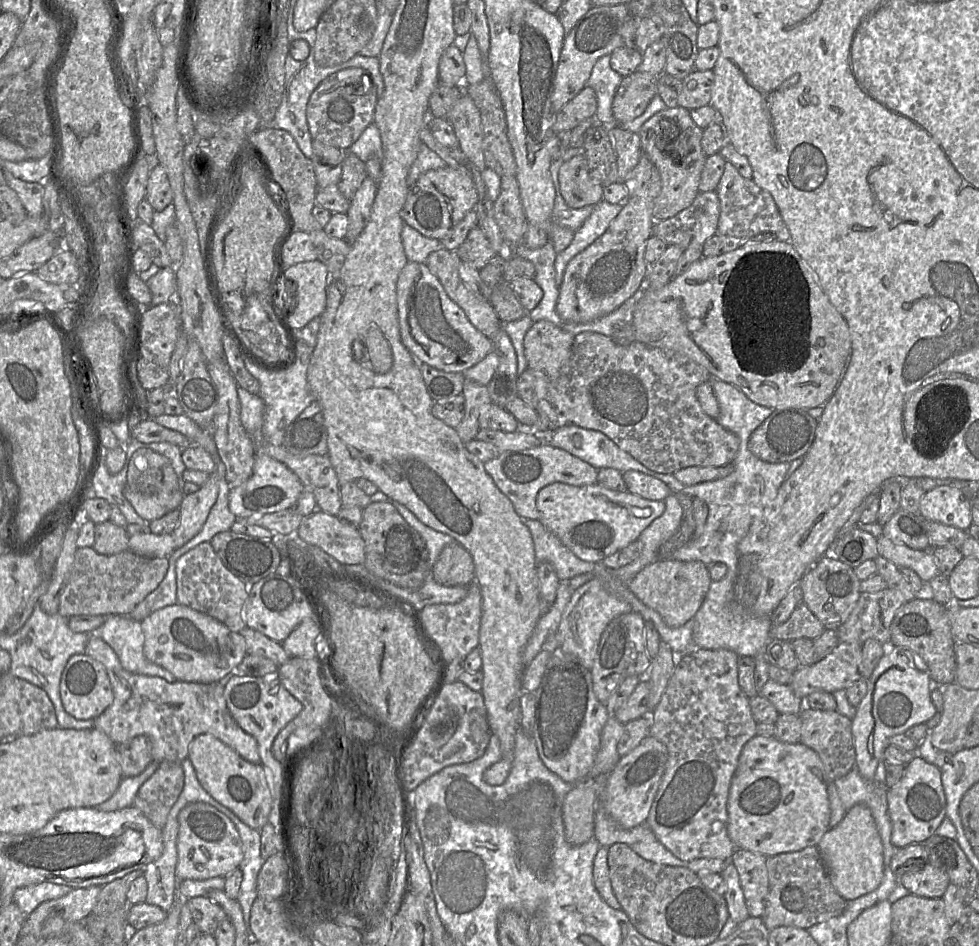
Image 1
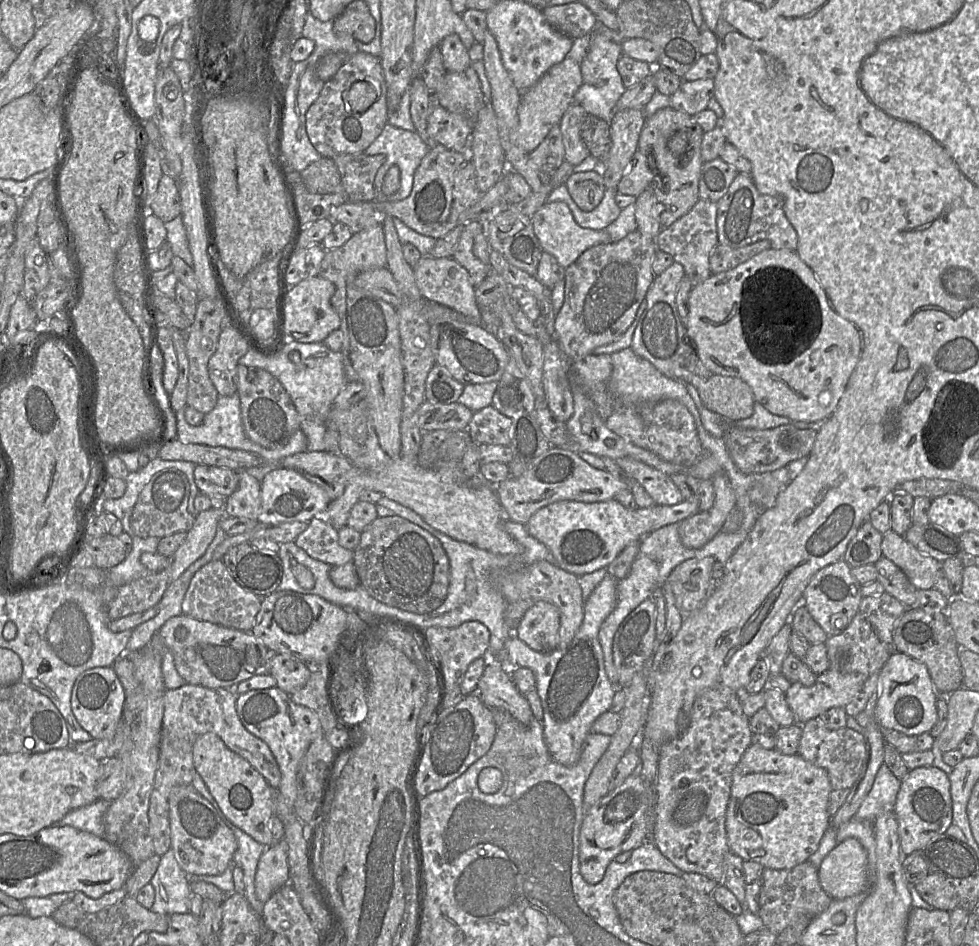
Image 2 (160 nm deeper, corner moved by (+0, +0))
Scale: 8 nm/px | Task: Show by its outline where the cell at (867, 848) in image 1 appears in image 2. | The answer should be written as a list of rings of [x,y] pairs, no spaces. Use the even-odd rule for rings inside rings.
[[[847,838],[827,854],[817,869],[822,889],[832,898],[843,900],[866,890],[867,854],[855,838]]]

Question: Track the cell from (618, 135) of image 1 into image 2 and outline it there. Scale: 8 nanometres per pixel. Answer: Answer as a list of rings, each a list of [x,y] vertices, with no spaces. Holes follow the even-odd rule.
[[[638,149],[633,155],[628,170],[617,186],[617,192],[637,197],[651,187],[653,178],[654,174],[646,155]]]

